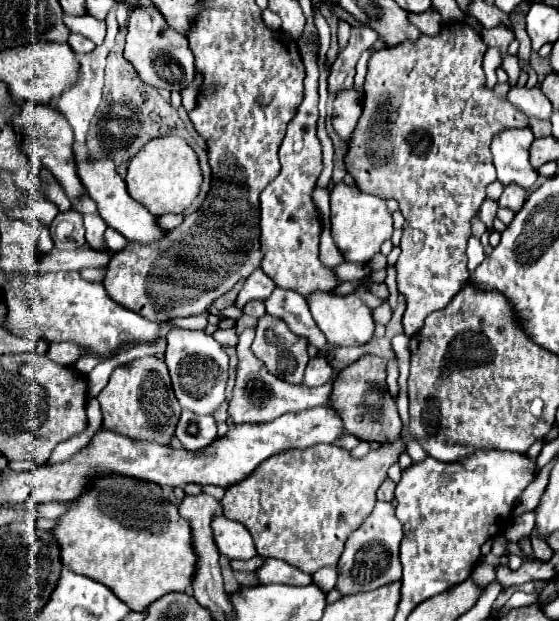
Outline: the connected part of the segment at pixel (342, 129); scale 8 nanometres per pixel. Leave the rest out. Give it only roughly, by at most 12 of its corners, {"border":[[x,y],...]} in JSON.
{"border":[[356,90],[336,96],[332,126],[352,136],[362,106]]}

